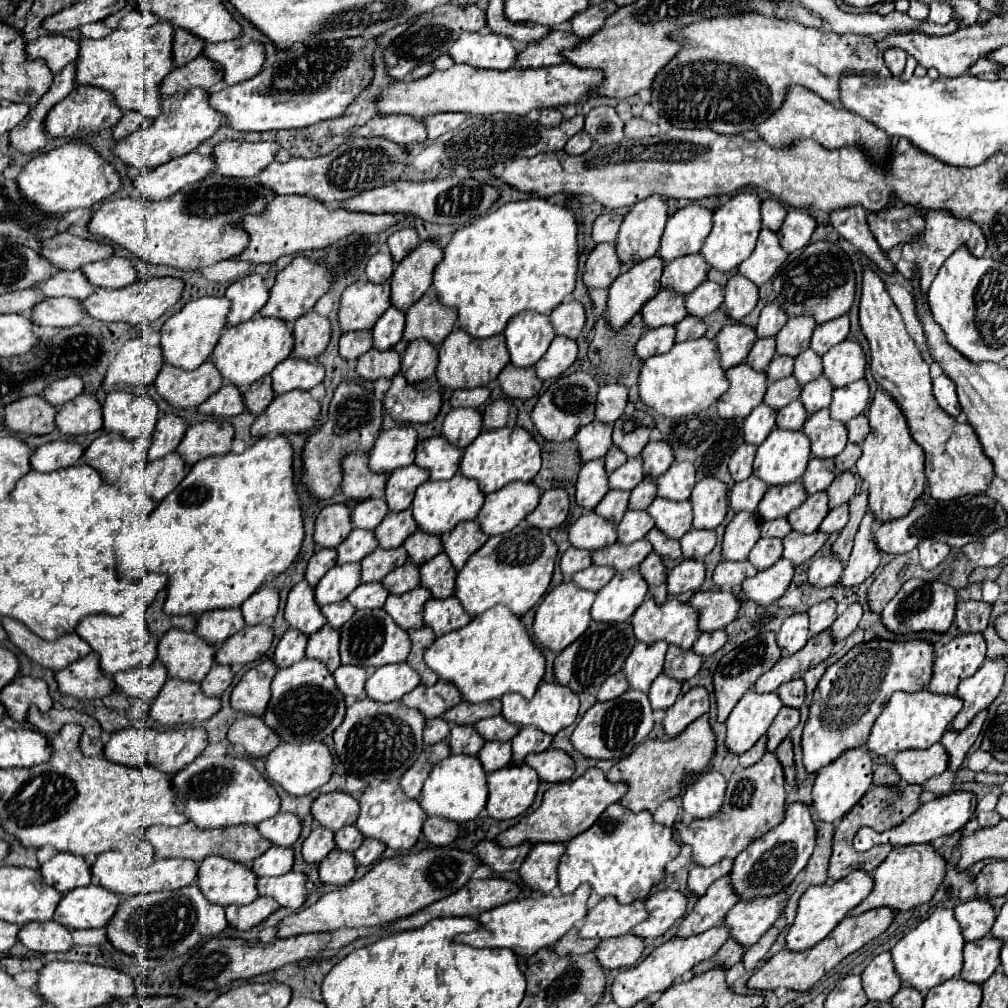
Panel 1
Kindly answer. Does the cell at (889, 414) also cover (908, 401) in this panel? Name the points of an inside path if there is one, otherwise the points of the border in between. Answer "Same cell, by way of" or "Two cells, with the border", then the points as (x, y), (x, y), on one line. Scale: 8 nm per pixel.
Two cells, with the border (879, 388), (895, 400), (898, 408), (901, 409), (905, 416), (910, 436), (925, 452), (927, 485)

